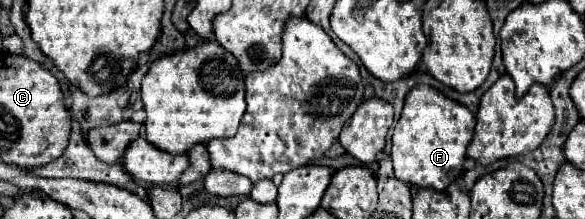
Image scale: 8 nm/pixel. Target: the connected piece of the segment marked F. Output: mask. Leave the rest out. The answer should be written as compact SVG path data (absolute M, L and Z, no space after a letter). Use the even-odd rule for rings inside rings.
M431 85L413 87L403 105L403 113L393 129L393 169L395 175L417 187L447 189L449 183L457 181L463 173L463 161L467 145L473 137L475 115L465 105L449 99Z

